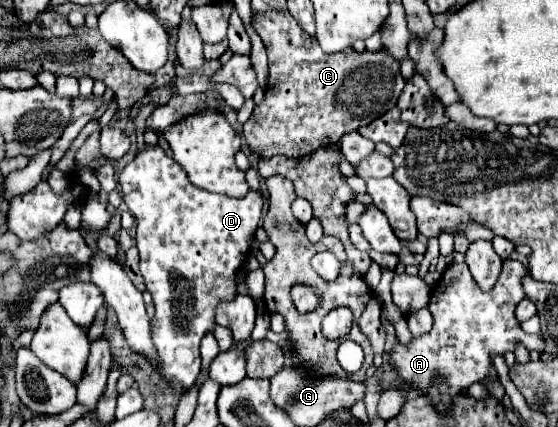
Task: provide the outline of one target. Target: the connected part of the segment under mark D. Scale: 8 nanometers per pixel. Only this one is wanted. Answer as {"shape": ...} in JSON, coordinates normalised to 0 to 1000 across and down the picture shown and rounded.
{"shape":[[[262,342],[254,365],[240,370],[229,389],[215,398],[215,450],[240,501],[244,515],[244,576],[251,585],[251,637],[258,646],[258,665],[276,698],[280,735],[269,754],[272,763],[272,801],[280,810],[283,852],[272,862],[276,885],[287,895],[319,895],[330,909],[341,909],[358,871],[358,796],[380,773],[384,759],[384,721],[391,703],[405,693],[419,693],[419,637],[434,628],[448,576],[444,557],[462,534],[470,501],[470,454],[462,445],[444,445],[437,464],[412,464],[401,454],[384,454],[341,431],[326,389],[294,361],[287,342]]]}

